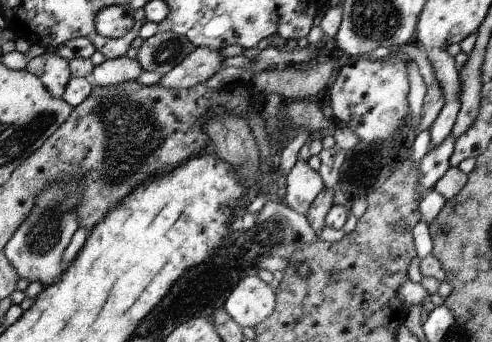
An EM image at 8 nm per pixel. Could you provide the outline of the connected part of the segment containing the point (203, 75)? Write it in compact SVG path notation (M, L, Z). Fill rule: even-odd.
M197 47L181 64L164 74L159 84L167 88L186 89L205 83L223 69L225 59L219 49Z

